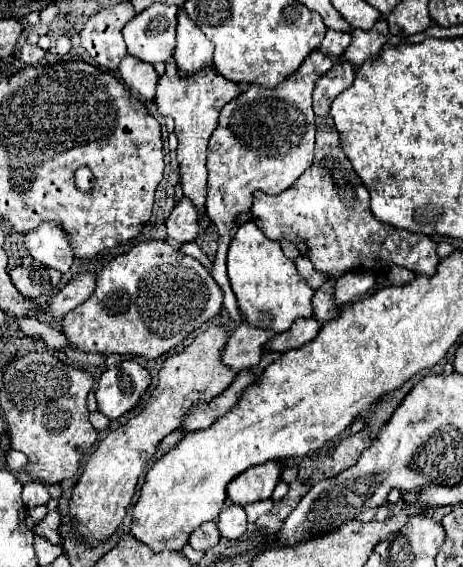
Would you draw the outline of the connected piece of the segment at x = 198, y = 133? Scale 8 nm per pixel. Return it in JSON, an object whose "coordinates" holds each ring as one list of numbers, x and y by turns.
{"coordinates":[[174,57,166,61,166,73,158,81,156,89,156,105,160,115,168,115,176,121,176,137,178,137,178,165,180,165,180,183,184,195,192,201,198,215,206,211,206,155,208,155,208,141,214,129,218,127,218,115,222,107,236,99,242,93,238,83,226,81,220,77,212,67,202,67,194,75,182,77,178,73]]}

